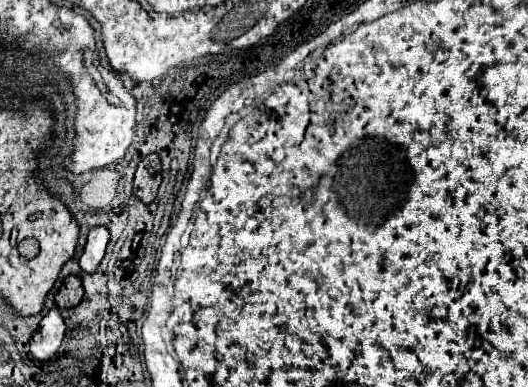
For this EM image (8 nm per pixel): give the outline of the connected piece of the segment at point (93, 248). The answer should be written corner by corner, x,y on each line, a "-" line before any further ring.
95,227
87,235
87,245
79,259
79,265
87,273
95,273
105,257
105,249
109,243
109,231
105,227

